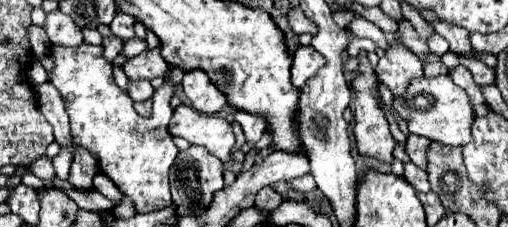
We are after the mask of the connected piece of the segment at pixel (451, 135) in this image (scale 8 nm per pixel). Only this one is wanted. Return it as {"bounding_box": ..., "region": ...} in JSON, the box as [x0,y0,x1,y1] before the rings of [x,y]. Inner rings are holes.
{"bounding_box":[393,76,475,146],"region":[[[435,76],[435,78],[415,78],[411,80],[403,100],[393,100],[395,110],[407,120],[409,132],[425,136],[429,140],[449,144],[449,146],[465,146],[471,140],[471,126],[475,120],[471,98],[467,92],[453,84],[451,76]]]}

